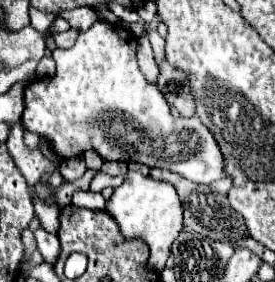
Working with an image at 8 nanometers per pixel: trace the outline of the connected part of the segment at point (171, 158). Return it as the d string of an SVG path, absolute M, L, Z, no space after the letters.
M98 20L90 30L78 34L78 40L72 48L56 48L52 58L56 62L54 76L34 78L24 90L26 108L22 124L26 130L46 138L50 148L54 144L54 154L60 160L80 158L86 150L94 150L104 162L138 162L150 168L166 168L196 184L212 184L224 176L222 154L214 136L196 116L174 118L170 114L170 106L156 84L150 84L138 70L136 38L126 28Z

